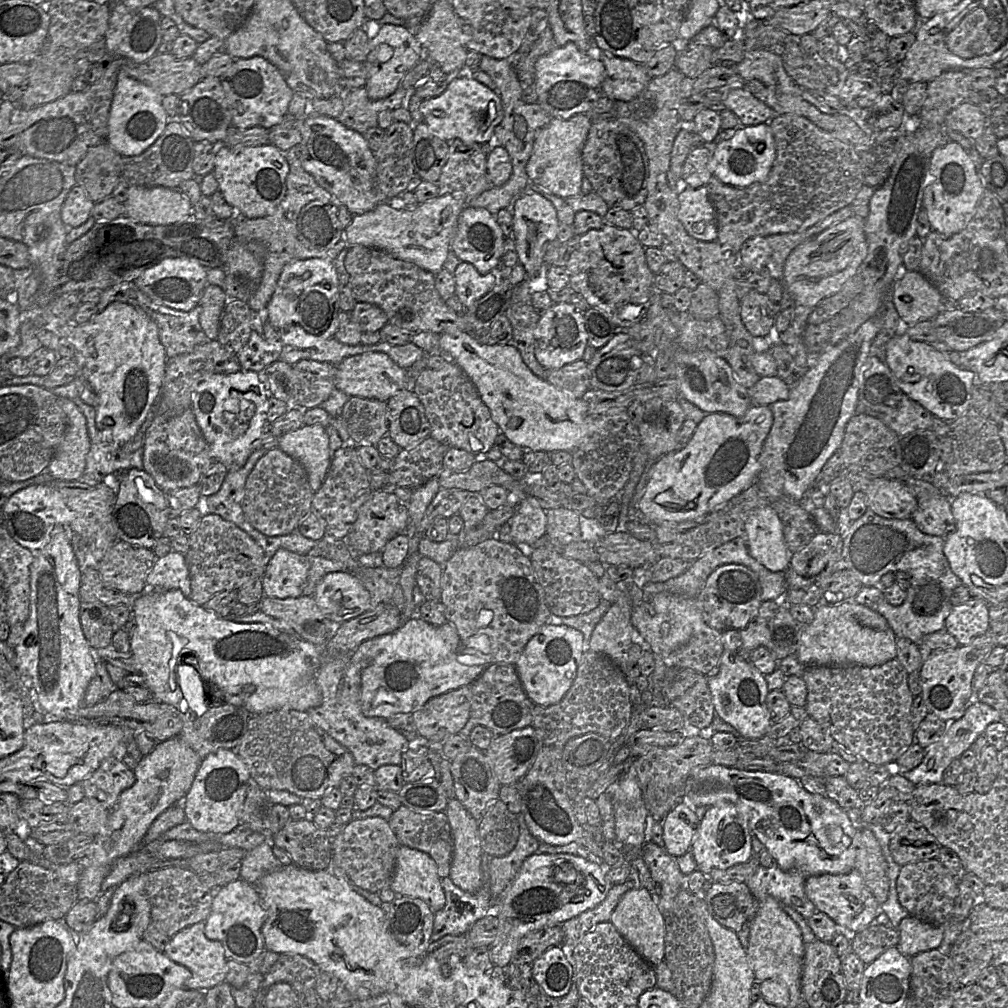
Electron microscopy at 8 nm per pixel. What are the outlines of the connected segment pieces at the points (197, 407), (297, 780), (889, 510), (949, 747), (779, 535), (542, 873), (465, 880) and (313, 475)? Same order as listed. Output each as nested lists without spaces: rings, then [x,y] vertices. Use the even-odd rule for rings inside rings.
[[[239,370],[229,374],[213,374],[205,377],[192,392],[191,410],[199,429],[206,440],[215,461],[223,463],[228,470],[242,467],[251,452],[254,443],[268,429],[267,413],[269,394],[264,386],[263,373]]]
[[[292,709],[254,715],[235,751],[246,764],[252,782],[257,783],[259,787],[265,791],[286,790],[303,799],[321,799],[330,789],[338,787],[344,777],[351,775],[356,765],[351,752],[320,728],[307,711]]]
[[[884,477],[873,479],[863,491],[867,507],[888,519],[911,519],[918,501],[903,482]]]
[[[972,700],[964,715],[960,719],[950,722],[943,736],[924,749],[925,755],[921,763],[909,771],[900,773],[915,786],[942,783],[943,773],[952,760],[959,758],[980,735],[984,735],[989,724],[998,721],[1001,721],[1001,717],[996,709],[983,702]]]
[[[771,506],[754,509],[745,521],[744,538],[750,555],[772,572],[784,572],[792,552],[783,535],[783,525]]]
[[[538,853],[523,862],[516,877],[494,901],[494,913],[499,920],[499,932],[489,947],[494,966],[509,965],[520,940],[527,934],[545,927],[562,925],[569,919],[594,908],[602,902],[613,884],[607,879],[603,864],[568,853]],[[571,864],[578,873],[576,882],[562,884],[554,879],[556,867]]]
[[[455,797],[448,800],[444,811],[447,815],[453,841],[450,868],[452,882],[468,893],[477,892],[482,886],[482,847],[478,821]]]
[[[303,425],[279,437],[278,448],[297,460],[306,470],[308,482],[316,492],[324,482],[331,462],[326,427]]]

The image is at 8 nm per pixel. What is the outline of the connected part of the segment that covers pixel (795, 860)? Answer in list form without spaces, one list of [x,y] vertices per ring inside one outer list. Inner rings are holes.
[[[710,764],[693,773],[685,783],[684,802],[690,809],[732,803],[744,816],[751,836],[755,836],[784,871],[797,870],[806,877],[847,874],[855,869],[859,833],[845,809],[826,795],[807,792],[795,778],[776,772],[746,771]]]

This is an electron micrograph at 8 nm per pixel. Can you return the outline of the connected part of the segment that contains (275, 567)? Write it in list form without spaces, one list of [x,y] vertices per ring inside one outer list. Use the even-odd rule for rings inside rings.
[[[278,549],[269,558],[262,577],[264,597],[286,599],[299,597],[307,583],[308,555]]]

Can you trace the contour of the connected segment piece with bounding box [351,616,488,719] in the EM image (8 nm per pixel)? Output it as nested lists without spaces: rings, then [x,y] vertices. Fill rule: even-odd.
[[[415,616],[396,631],[361,643],[351,659],[363,667],[361,710],[366,717],[387,719],[396,714],[411,714],[431,698],[472,685],[488,665],[467,665],[457,660],[460,637],[455,626],[446,622],[433,626]]]

